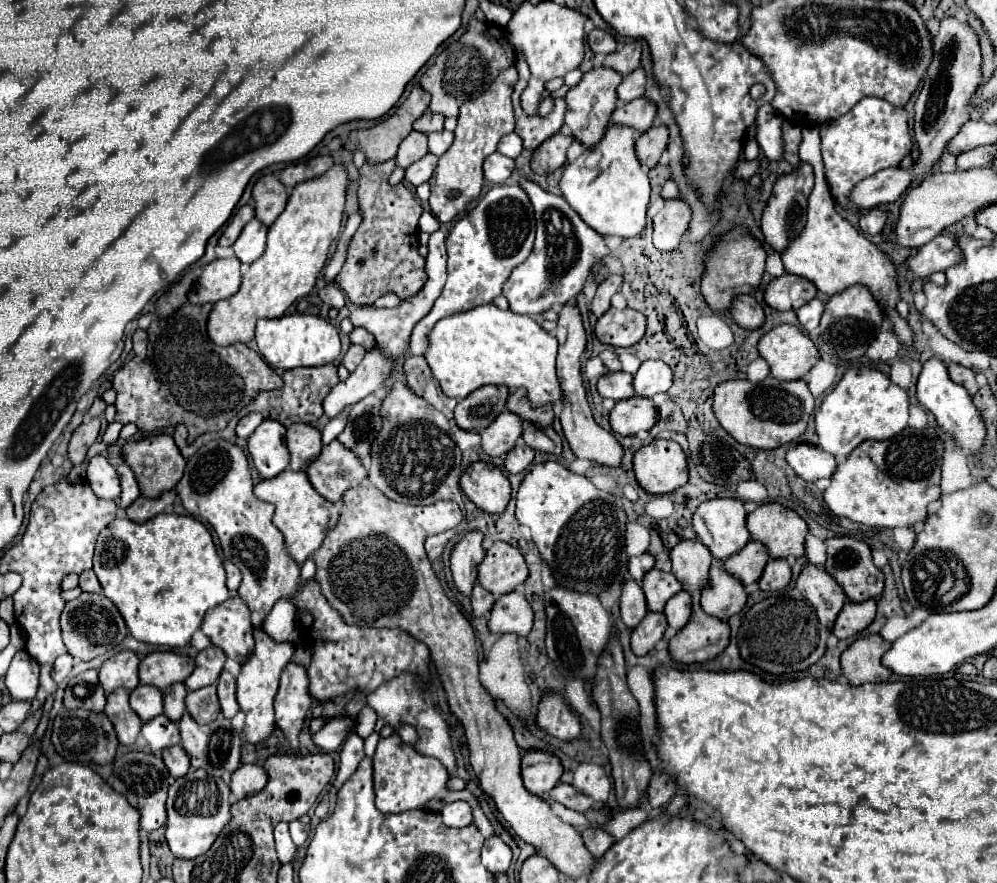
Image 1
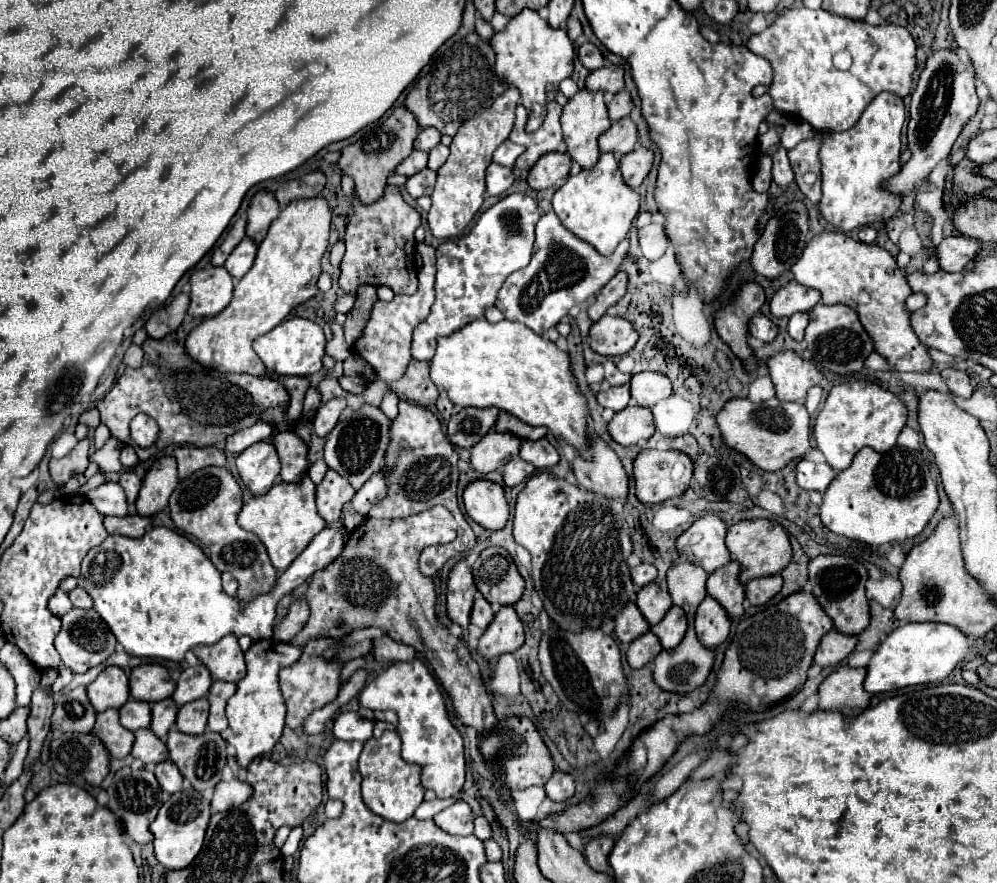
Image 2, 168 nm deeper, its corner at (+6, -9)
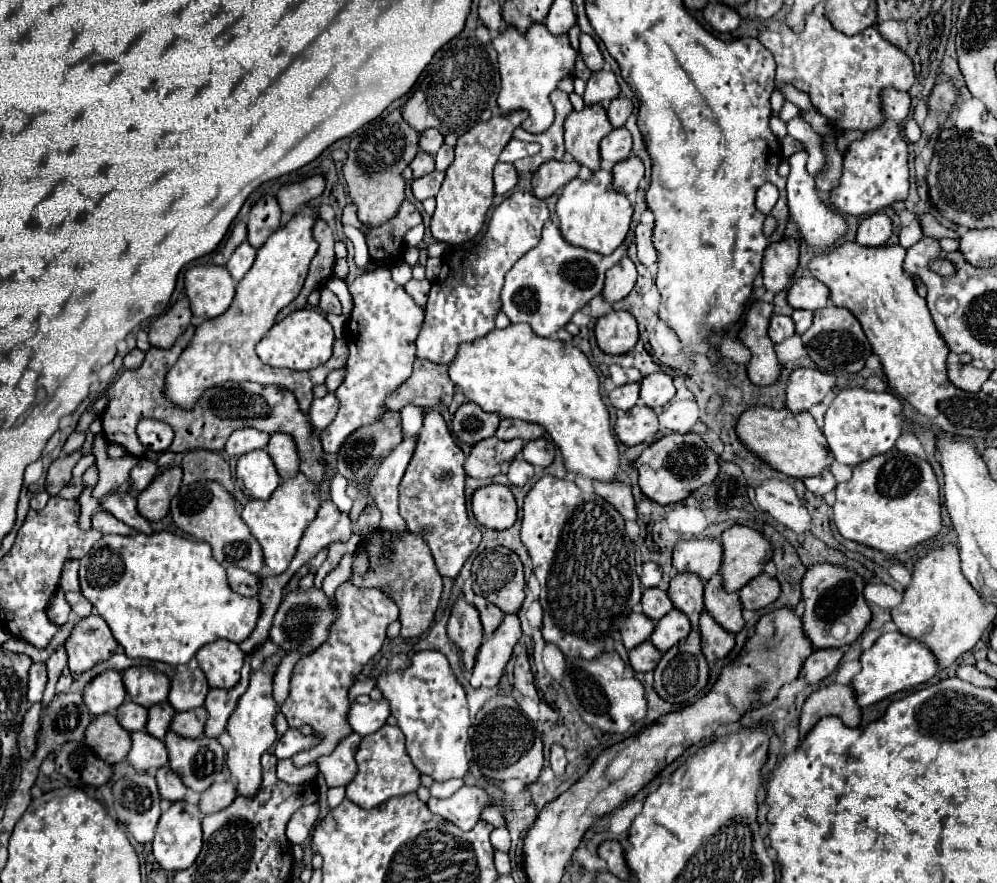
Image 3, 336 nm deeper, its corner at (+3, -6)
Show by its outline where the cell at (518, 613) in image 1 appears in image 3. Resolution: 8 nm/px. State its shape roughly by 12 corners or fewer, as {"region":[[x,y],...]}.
{"region":[[505,615],[481,645],[471,681],[497,687],[521,637],[519,617]]}

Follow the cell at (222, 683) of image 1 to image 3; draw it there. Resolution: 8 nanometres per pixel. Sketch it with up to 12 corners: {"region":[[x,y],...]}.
{"region":[[245,655],[241,681],[231,689],[211,689],[205,699],[207,737],[219,737],[239,697],[249,685]]}

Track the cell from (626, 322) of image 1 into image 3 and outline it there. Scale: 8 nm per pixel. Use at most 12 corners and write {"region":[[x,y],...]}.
{"region":[[611,311],[597,321],[603,353],[629,353],[639,339],[629,311]]}

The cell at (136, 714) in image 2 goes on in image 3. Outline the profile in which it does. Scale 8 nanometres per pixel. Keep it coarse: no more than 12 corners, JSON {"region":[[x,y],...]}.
{"region":[[127,699],[115,717],[133,733],[147,725],[147,709]]}

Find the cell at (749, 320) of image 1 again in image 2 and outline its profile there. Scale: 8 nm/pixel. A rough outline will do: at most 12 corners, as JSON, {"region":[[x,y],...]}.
{"region":[[764,314],[748,322],[748,334],[772,342],[778,328]]}

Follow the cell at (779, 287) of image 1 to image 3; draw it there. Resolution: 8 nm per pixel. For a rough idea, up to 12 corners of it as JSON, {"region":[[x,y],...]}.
{"region":[[815,277],[791,285],[795,309],[817,311],[829,303],[829,287]]}

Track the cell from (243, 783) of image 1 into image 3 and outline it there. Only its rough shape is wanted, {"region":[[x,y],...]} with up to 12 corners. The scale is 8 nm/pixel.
{"region":[[213,783],[201,793],[203,815],[233,803],[233,783]]}

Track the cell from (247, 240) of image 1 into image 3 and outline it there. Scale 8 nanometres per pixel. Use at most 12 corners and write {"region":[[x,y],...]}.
{"region":[[247,241],[235,249],[227,269],[235,281],[251,269],[255,251]]}

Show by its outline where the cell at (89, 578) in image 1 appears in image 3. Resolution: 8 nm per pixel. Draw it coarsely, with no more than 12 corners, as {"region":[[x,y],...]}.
{"region":[[67,593],[75,617],[87,617],[91,603],[81,593]]}

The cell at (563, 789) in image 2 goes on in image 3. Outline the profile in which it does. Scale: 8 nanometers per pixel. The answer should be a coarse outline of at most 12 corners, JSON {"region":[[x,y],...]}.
{"region":[[551,745],[551,769],[561,777],[567,769],[565,749]]}

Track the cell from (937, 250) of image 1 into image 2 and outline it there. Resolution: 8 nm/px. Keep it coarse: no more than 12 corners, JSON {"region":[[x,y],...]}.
{"region":[[944,238],[936,248],[940,270],[958,272],[980,242]]}

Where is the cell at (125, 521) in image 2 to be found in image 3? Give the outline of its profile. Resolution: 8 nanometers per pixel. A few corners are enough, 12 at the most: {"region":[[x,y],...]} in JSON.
{"region":[[109,511],[93,513],[91,527],[99,533],[133,535],[131,527],[125,527]]}

